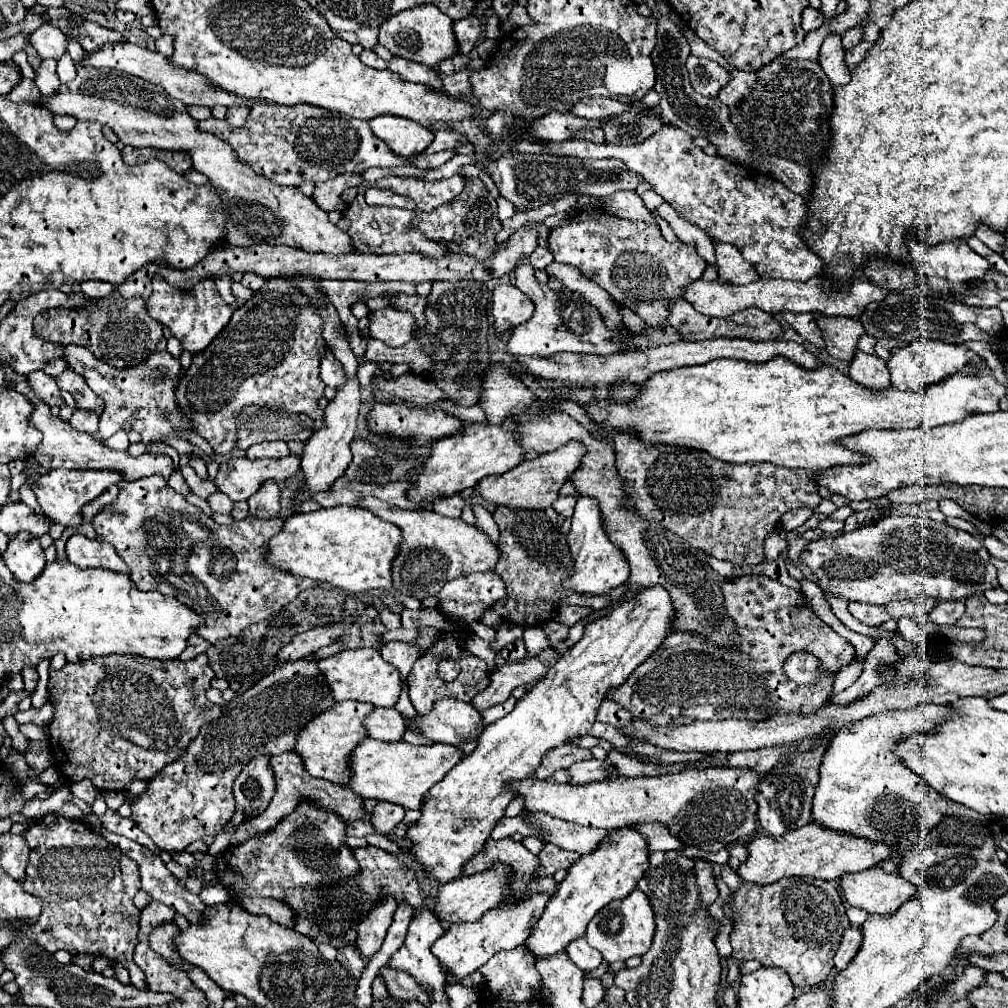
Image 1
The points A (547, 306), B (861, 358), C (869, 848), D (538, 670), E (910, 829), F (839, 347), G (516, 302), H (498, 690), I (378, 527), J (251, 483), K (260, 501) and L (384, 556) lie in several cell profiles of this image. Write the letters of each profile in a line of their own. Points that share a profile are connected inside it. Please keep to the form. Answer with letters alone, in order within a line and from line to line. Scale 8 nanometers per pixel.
A
B
C
D H
E
F
G
I L
J
K

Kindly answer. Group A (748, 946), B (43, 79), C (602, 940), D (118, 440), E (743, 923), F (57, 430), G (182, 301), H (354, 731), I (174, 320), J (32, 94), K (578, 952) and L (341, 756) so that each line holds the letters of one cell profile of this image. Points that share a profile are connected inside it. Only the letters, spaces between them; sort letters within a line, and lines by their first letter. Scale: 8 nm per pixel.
A E
B
C
D
F
G I
H L
J
K

